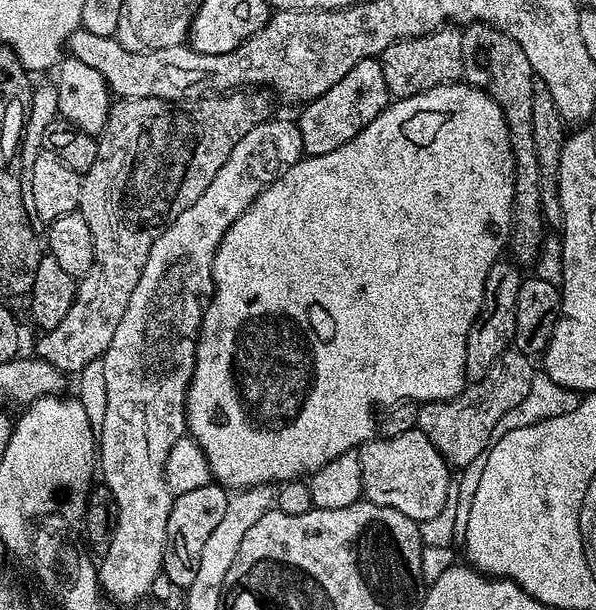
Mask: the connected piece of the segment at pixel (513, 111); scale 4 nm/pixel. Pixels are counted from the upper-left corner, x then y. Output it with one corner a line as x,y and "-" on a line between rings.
468,23
462,28
462,33
463,79
486,95
491,95
493,101
497,101
497,105
503,110
507,122
511,151
515,154
515,206
509,251
516,255
514,258
520,264
531,265
539,256
545,236
545,220
539,192
539,166
537,153
533,149
533,89
536,80
529,65
529,57
525,57
525,49
521,49
521,45
504,31
498,31
489,23

